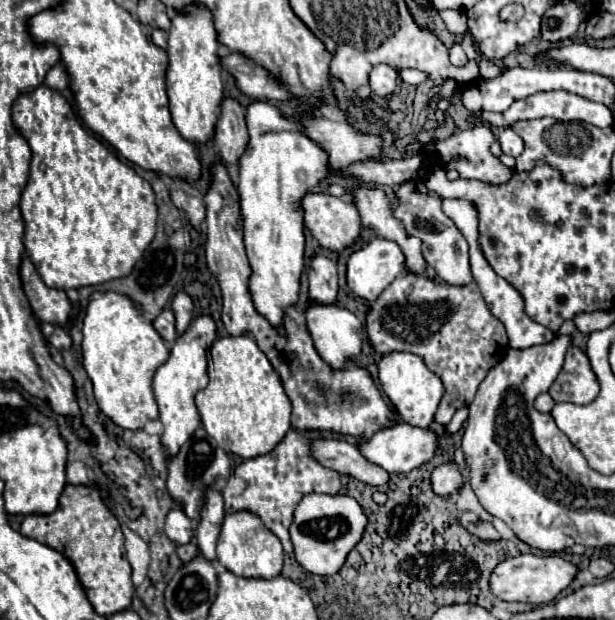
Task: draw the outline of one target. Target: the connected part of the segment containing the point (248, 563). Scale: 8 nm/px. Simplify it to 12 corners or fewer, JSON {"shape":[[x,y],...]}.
{"shape":[[248,511],[224,517],[216,553],[240,577],[282,571],[280,539]]}

